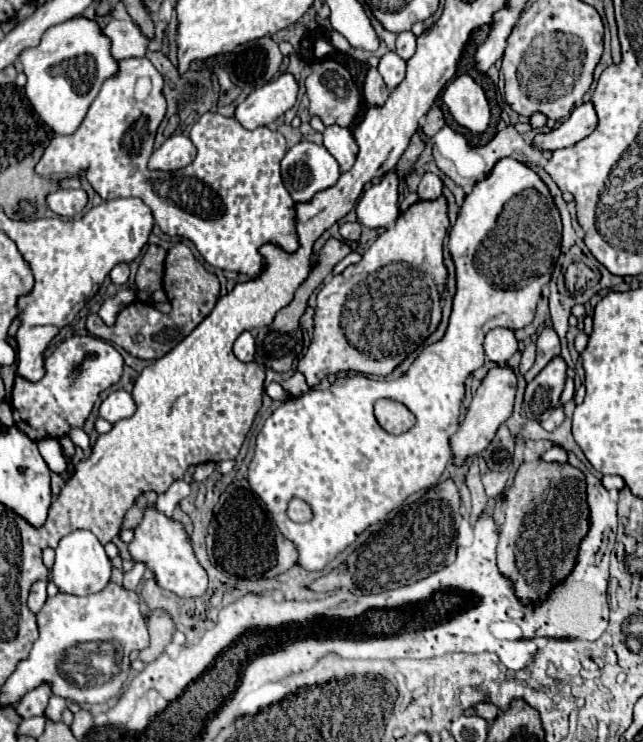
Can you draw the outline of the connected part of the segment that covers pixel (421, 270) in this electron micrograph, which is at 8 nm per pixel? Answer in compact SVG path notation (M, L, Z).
M446 197L434 201L418 201L402 213L390 231L380 233L372 247L362 255L362 261L346 267L342 273L328 279L316 305L314 341L306 355L298 361L298 371L306 377L310 389L314 389L324 377L340 371L354 371L360 375L390 375L416 347L430 337L442 319L440 293L448 281L448 269L442 257L444 237L448 235L448 203Z

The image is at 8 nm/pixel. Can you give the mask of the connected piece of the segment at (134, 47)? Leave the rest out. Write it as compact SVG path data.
M114 19L102 31L110 37L112 53L118 61L130 57L146 57L148 39L142 35L136 23Z

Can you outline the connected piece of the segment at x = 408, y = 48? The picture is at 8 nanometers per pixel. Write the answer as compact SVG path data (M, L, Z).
M402 31L398 33L398 39L396 39L396 53L402 57L402 59L410 59L416 51L416 35L412 31Z

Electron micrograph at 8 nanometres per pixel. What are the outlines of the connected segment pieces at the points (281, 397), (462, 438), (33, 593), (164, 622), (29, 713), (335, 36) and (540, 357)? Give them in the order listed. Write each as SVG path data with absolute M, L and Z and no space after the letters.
M272 381L272 383L266 385L266 395L270 399L274 399L274 401L286 401L286 399L290 399L290 393L280 383L276 383L276 381Z
M496 365L486 373L486 377L482 379L482 383L480 383L470 407L468 407L468 413L466 413L460 429L450 439L450 447L452 447L452 453L454 453L454 463L460 465L466 457L478 455L494 439L498 427L502 423L506 423L506 419L512 415L514 395L516 395L516 381L518 381L516 371L508 365Z
M36 581L30 587L30 597L28 597L28 607L32 613L38 613L42 605L46 603L46 581Z
M154 609L150 613L150 619L148 619L148 631L150 631L150 645L140 651L140 659L144 663L150 663L162 655L164 647L172 641L176 625L174 625L168 611Z
M42 683L36 689L32 689L30 693L26 693L20 703L16 705L20 717L34 717L34 715L44 715L44 709L48 705L48 699L52 695L52 687L50 683Z
M333 29L330 31L330 45L332 45L334 49L342 51L342 53L350 53L350 51L352 51L350 43L348 43L340 33L336 33Z
M546 327L540 331L538 339L536 339L536 345L538 345L538 355L536 355L536 361L532 365L532 369L524 375L526 381L532 381L554 357L560 355L560 341L558 341L558 335L554 333L554 329Z

